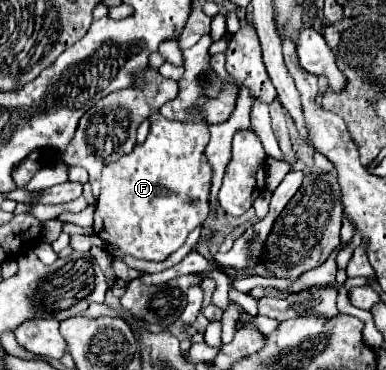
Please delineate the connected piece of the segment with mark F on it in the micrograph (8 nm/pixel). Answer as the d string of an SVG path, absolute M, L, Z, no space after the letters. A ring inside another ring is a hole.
M151 115L149 123L149 137L143 145L137 145L131 153L103 167L101 197L97 201L93 229L105 243L121 249L131 257L165 261L185 243L187 235L195 227L199 227L209 213L209 189L213 169L203 153L209 143L209 127L205 123L169 121L163 115Z

